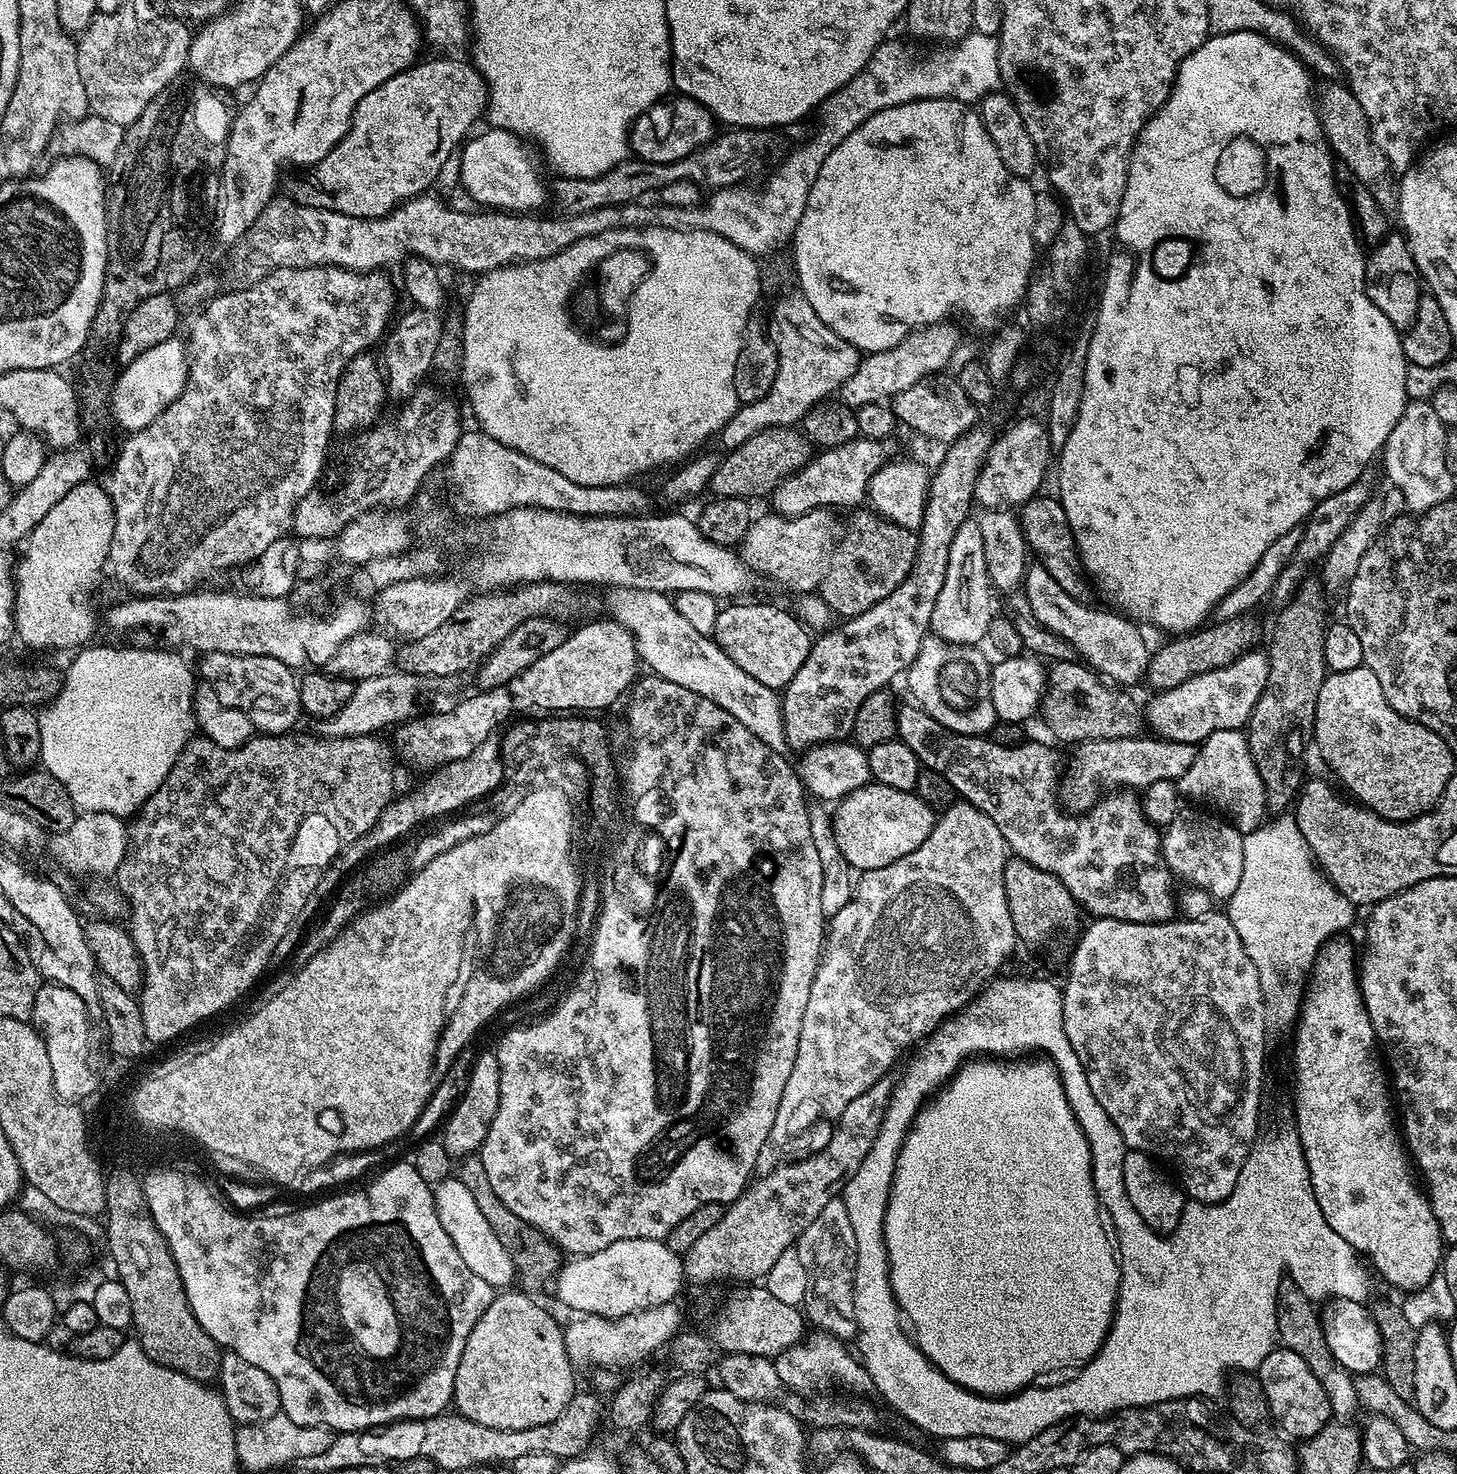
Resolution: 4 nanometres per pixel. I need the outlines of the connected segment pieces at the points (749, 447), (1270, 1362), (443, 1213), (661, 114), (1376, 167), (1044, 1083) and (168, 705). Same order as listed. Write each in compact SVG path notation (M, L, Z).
M792 426L783 428L767 428L754 434L746 442L736 448L725 451L719 457L712 476L708 479L707 491L713 497L753 498L771 493L772 489L788 475L797 472L802 465L808 463L814 455L814 446L809 442L803 431Z
M1283 1346L1273 1347L1267 1352L1264 1361L1258 1369L1260 1389L1264 1391L1264 1397L1268 1403L1268 1415L1274 1421L1277 1420L1292 1436L1307 1438L1318 1434L1324 1424L1330 1420L1328 1404L1330 1398L1325 1395L1324 1388L1314 1378L1312 1371L1294 1354L1294 1350Z
M449 1178L435 1185L432 1201L436 1207L438 1222L442 1224L442 1230L450 1236L454 1242L454 1250L458 1250L458 1258L466 1262L466 1266L482 1282L486 1282L494 1290L504 1290L509 1287L508 1282L515 1275L516 1268L511 1253L498 1238L498 1234L486 1222L482 1210L478 1210L478 1202L470 1195L470 1190L462 1186L459 1178Z
M687 98L677 99L677 104L661 102L648 112L632 121L630 148L636 151L637 161L645 160L645 165L673 164L692 155L697 148L704 148L718 136L718 124L712 113L700 104Z
M1328 82L1324 89L1318 92L1318 111L1320 113L1320 125L1324 131L1324 137L1328 140L1328 147L1332 149L1335 159L1340 160L1353 172L1359 183L1371 188L1373 193L1381 194L1388 188L1388 172L1390 165L1385 156L1378 150L1378 146L1372 141L1372 132L1368 129L1368 119L1358 102L1358 98L1352 93L1351 88L1344 82Z
M973 1059L957 1068L951 1079L935 1093L934 1099L917 1112L892 1170L892 1187L888 1189L888 1204L884 1207L884 1249L888 1255L888 1284L899 1315L910 1329L912 1343L947 1380L962 1385L969 1392L987 1397L1007 1397L1029 1387L1035 1381L1032 1379L1043 1372L1056 1372L1075 1360L1087 1362L1100 1351L1116 1307L1120 1270L1092 1185L1088 1139L1068 1104L1060 1073L1047 1059Z
M84 646L75 653L72 665L62 676L60 693L39 713L39 724L41 734L41 748L39 763L43 771L49 772L62 786L66 786L66 794L70 794L72 803L76 805L80 812L109 812L121 818L131 817L139 812L140 807L153 796L162 786L166 774L174 766L174 762L179 758L180 752L187 746L189 740L194 735L194 713L192 711L192 694L194 683L192 684L192 672L188 669L188 664L180 656L175 656L175 651L158 652L152 648L136 650L134 648L92 648Z

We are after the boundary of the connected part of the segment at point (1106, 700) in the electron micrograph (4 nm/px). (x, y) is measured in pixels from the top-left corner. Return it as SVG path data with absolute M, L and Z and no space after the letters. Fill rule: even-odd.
M1057 661L1048 672L1048 696L1041 701L1040 718L1058 740L1075 746L1086 740L1130 737L1143 725L1139 703L1126 692L1106 683L1079 661Z

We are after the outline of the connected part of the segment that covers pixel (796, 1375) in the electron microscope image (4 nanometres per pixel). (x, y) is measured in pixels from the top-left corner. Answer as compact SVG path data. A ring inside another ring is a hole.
M812 1330L797 1344L782 1350L774 1358L776 1374L781 1385L796 1394L816 1394L821 1390L828 1390L831 1384L837 1384L848 1392L853 1392L853 1397L868 1398L876 1392L874 1382L864 1365L855 1355L848 1356L845 1341L837 1340L829 1332Z

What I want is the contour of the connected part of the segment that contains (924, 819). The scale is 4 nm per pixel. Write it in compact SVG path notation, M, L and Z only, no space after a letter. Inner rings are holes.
M875 782L854 790L834 809L831 827L838 850L850 868L858 872L881 869L913 852L928 837L936 821L933 809L913 791L898 791Z

